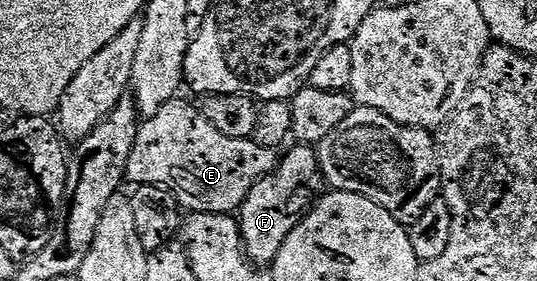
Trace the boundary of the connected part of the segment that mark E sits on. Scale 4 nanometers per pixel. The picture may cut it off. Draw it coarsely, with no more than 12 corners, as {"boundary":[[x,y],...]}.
{"boundary":[[175,98],[138,130],[131,185],[234,214],[276,155]]}

